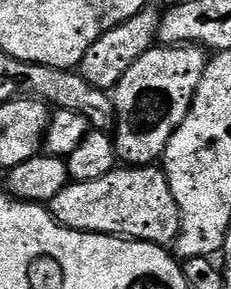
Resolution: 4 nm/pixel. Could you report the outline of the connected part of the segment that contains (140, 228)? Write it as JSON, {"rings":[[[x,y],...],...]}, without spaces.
{"rings":[[[117,167],[102,179],[72,181],[50,202],[57,225],[79,233],[101,233],[129,241],[171,246],[180,233],[180,208],[160,167]]]}

